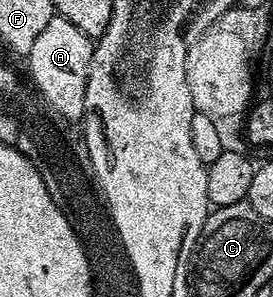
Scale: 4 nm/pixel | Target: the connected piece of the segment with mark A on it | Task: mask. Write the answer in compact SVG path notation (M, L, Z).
M56 16L48 20L44 32L36 36L36 44L32 44L28 55L30 74L38 85L37 93L44 100L54 102L66 114L87 113L86 89L88 88L88 68L94 55L94 42L76 24L67 18Z

